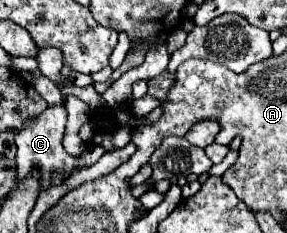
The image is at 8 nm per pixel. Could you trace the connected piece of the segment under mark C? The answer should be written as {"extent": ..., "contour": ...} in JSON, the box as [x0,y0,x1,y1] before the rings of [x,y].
{"extent":[16,104,104,190],"contour":[[[54,104],[48,106],[42,114],[38,114],[36,118],[32,118],[32,122],[24,122],[24,126],[20,128],[20,132],[16,134],[16,146],[18,146],[18,154],[16,154],[16,164],[18,164],[18,180],[24,180],[30,172],[32,166],[40,168],[40,182],[42,182],[42,190],[50,188],[50,180],[52,180],[52,172],[66,172],[66,174],[74,174],[90,164],[94,164],[102,154],[104,148],[90,148],[86,150],[82,156],[74,158],[70,156],[64,146],[62,146],[62,138],[64,138],[64,130],[66,130],[66,106],[64,104]]]}

